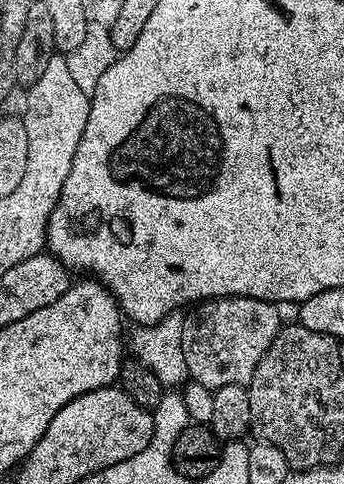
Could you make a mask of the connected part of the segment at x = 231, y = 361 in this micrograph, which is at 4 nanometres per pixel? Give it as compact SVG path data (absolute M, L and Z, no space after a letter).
M221 296L191 307L182 322L184 362L188 362L189 379L203 384L207 390L233 384L249 385L256 366L260 366L260 358L264 358L278 329L283 327L284 319L278 312L281 312L279 305L247 296Z

